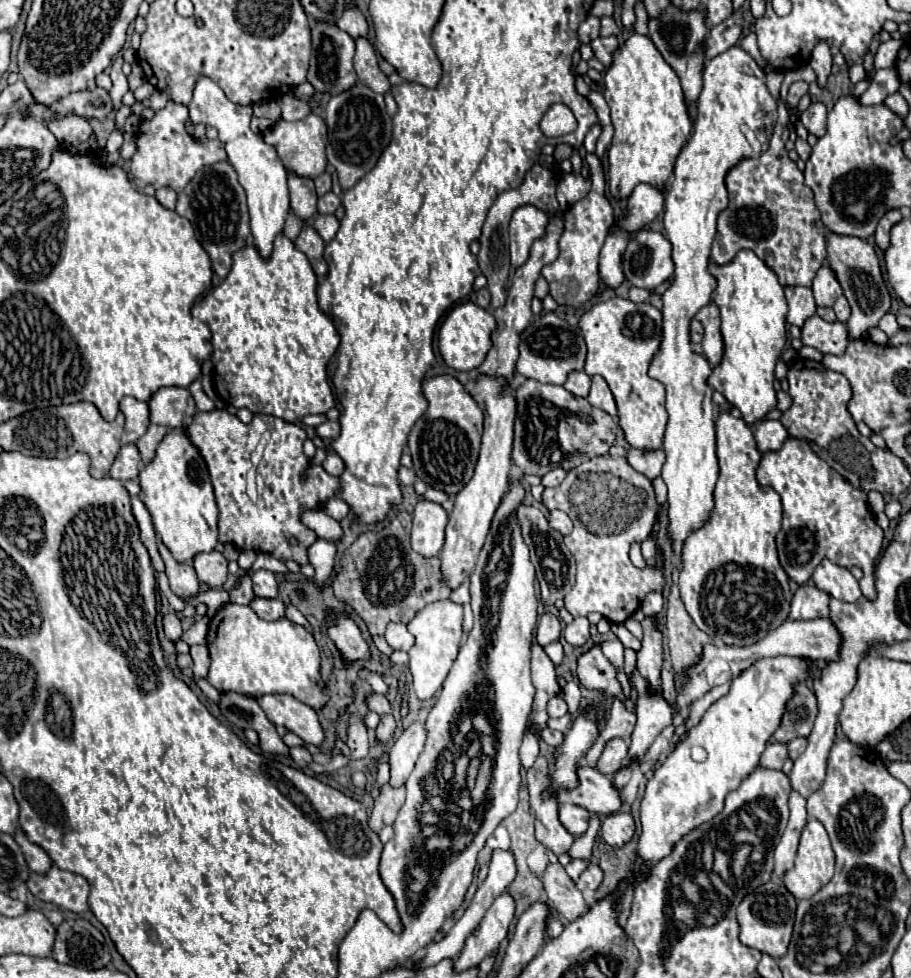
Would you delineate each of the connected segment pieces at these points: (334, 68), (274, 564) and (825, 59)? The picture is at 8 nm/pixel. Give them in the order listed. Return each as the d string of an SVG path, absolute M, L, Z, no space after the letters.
M317 21L311 29L313 33L313 53L311 53L311 65L307 73L307 81L317 89L325 91L329 95L337 95L349 87L355 85L355 69L353 69L353 55L355 55L355 41L349 33L341 31L337 23L329 21Z
M258 553L257 559L253 563L252 567L248 570L249 574L257 569L267 569L273 573L285 574L288 572L284 562L274 558L271 554Z
M821 39L821 41L815 45L815 49L813 49L813 53L811 53L809 65L815 69L817 81L819 81L819 85L823 87L825 81L827 81L827 75L831 73L831 65L833 65L833 55L831 55L829 45L825 43L825 39Z

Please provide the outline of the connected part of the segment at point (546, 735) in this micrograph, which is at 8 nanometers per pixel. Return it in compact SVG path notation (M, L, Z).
M543 729L541 739L543 739L547 745L559 747L559 745L563 743L563 733L561 733L561 731L553 731L553 729Z

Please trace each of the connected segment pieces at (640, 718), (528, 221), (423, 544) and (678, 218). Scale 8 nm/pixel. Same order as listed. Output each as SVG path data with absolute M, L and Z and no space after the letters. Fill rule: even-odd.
M635 671L633 683L637 687L637 725L631 735L629 745L629 759L641 761L647 749L651 747L655 735L659 735L667 725L671 725L673 709L663 701L663 695L653 695L647 691L645 679Z
M521 205L511 219L509 235L511 235L511 265L519 267L527 261L531 243L545 235L545 227L549 223L549 215L533 205Z
M419 499L413 511L411 547L423 557L435 557L441 553L445 541L447 511L429 499Z
M739 45L727 49L725 53L713 57L705 69L703 69L703 91L697 99L697 115L693 123L693 133L687 139L685 147L677 155L675 161L675 175L669 183L669 189L665 193L665 231L673 245L673 263L675 263L675 283L663 293L663 341L661 349L655 355L655 359L649 365L649 377L657 379L667 389L667 429L663 439L663 451L667 455L667 461L663 465L663 481L669 489L669 527L667 537L671 539L671 547L675 553L681 553L681 547L685 539L697 531L697 527L703 527L709 521L709 515L713 513L713 489L719 477L719 465L715 455L715 423L713 423L713 403L711 393L713 389L707 385L707 377L711 375L711 367L703 355L693 351L689 341L689 323L695 317L695 313L705 307L711 301L713 287L713 275L709 275L709 253L711 243L715 237L715 221L719 211L727 207L727 189L725 189L725 175L727 171L739 163L743 157L751 157L753 149L747 143L741 125L747 125L753 129L757 139L761 141L763 151L769 147L769 137L773 131L773 125L777 121L777 101L769 95L765 85L765 71L749 57ZM759 109L765 109L763 117L757 117Z

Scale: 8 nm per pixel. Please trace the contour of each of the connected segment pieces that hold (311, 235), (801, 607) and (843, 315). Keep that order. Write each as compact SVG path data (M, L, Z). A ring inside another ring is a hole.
M303 225L297 241L295 241L297 249L303 251L313 267L313 271L317 273L319 279L325 279L327 275L327 263L323 259L323 247L325 247L325 241L321 239L321 235L315 231L315 227L311 225Z
M805 583L793 595L789 619L829 617L827 603L829 603L829 595L825 591L817 589L813 583Z
M839 297L839 299L835 301L833 309L835 309L835 315L837 315L837 321L841 321L841 323L847 323L847 321L849 321L849 315L851 315L851 309L849 309L849 303L847 303L847 299L845 299L845 297Z

